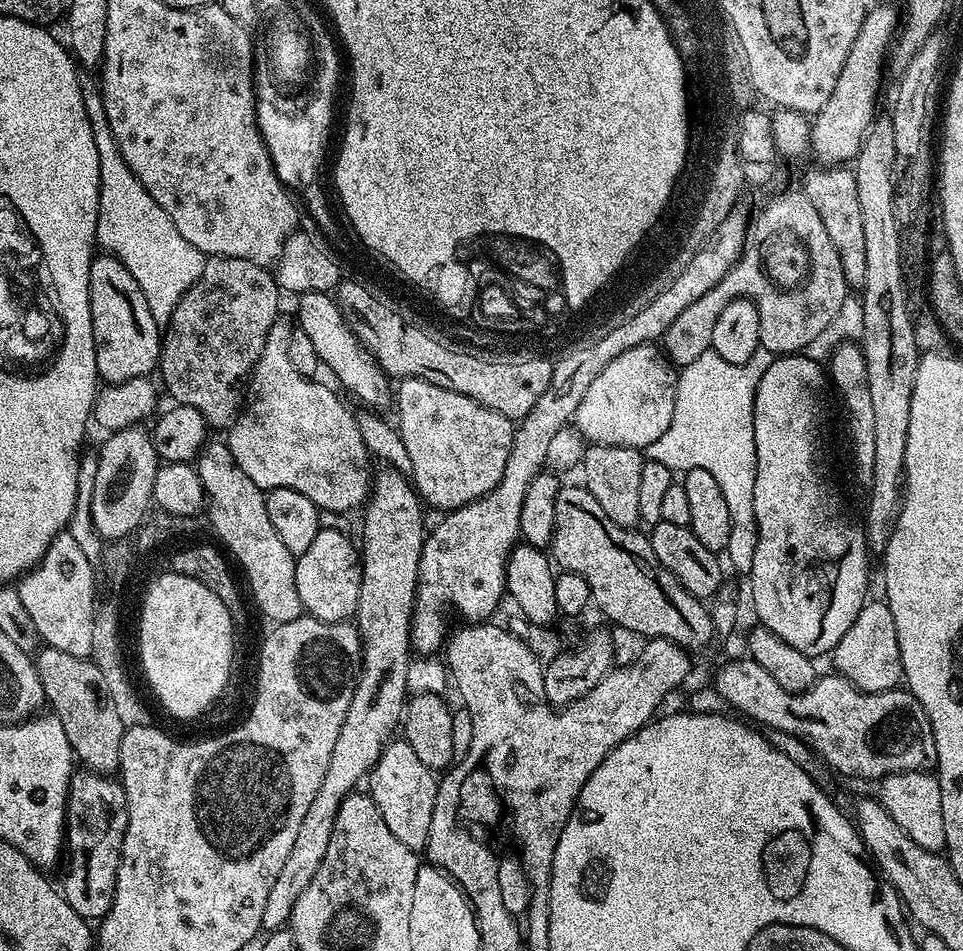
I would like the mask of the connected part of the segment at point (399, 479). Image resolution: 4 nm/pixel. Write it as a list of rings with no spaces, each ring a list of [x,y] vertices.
[[[389,466],[381,467],[381,472],[377,471],[372,478],[372,486],[368,493],[366,503],[363,505],[364,512],[364,548],[362,544],[362,559],[360,561],[360,589],[358,590],[358,606],[354,613],[354,623],[358,634],[360,635],[360,674],[356,677],[356,689],[354,690],[354,698],[350,698],[350,710],[346,710],[346,722],[342,722],[342,731],[338,733],[338,742],[334,742],[334,754],[330,754],[330,766],[326,766],[326,778],[322,778],[322,786],[318,786],[318,794],[314,794],[314,802],[310,802],[310,810],[306,810],[306,818],[302,818],[302,826],[298,826],[298,835],[294,837],[294,850],[290,850],[290,858],[286,858],[286,863],[282,866],[282,870],[278,873],[278,878],[274,878],[274,887],[270,889],[270,895],[266,898],[266,910],[262,910],[261,929],[265,933],[274,932],[278,928],[283,928],[292,919],[292,911],[294,910],[294,902],[298,902],[298,898],[302,898],[302,890],[306,890],[306,886],[310,886],[310,878],[314,878],[314,874],[318,874],[318,866],[322,866],[322,858],[326,858],[326,846],[330,846],[330,834],[334,830],[334,818],[338,814],[338,806],[342,804],[345,798],[351,792],[357,791],[356,784],[365,779],[372,767],[378,762],[378,758],[382,754],[382,750],[393,739],[392,731],[399,729],[402,724],[402,717],[406,707],[406,701],[409,699],[408,691],[408,665],[410,663],[410,645],[412,642],[412,610],[416,607],[416,584],[420,581],[420,559],[422,558],[422,546],[426,535],[426,524],[424,528],[424,512],[425,505],[422,503],[411,479],[403,472],[397,472]]]

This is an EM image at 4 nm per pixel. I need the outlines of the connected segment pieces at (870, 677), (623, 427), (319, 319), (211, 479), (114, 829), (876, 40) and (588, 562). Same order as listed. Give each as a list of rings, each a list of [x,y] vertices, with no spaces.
[[[869,599],[863,610],[854,618],[854,626],[842,634],[830,653],[832,664],[839,675],[844,676],[856,688],[864,692],[888,692],[901,683],[904,675],[902,658],[898,650],[898,638],[894,630],[894,614],[890,614],[883,599]]]
[[[643,344],[626,350],[598,374],[586,390],[574,417],[578,433],[589,443],[624,445],[627,448],[647,449],[650,442],[660,438],[673,418],[674,398],[677,394],[677,369],[663,351],[653,344]]]
[[[326,292],[299,293],[300,305],[296,308],[295,323],[299,331],[305,332],[318,350],[318,358],[325,369],[336,375],[336,380],[352,396],[361,400],[368,410],[383,410],[390,404],[390,380],[382,369],[376,365],[376,360],[360,345],[360,339],[352,333],[335,299]]]
[[[205,443],[200,455],[194,461],[194,467],[206,497],[206,513],[219,543],[230,553],[231,559],[240,563],[244,576],[248,579],[248,588],[252,591],[252,600],[260,607],[260,612],[273,625],[294,622],[304,612],[302,598],[298,598],[296,581],[296,557],[286,550],[282,538],[278,538],[270,514],[266,514],[264,501],[265,489],[254,486],[250,478],[234,462],[227,443]]]
[[[87,770],[73,771],[72,781],[68,787],[68,811],[66,813],[66,864],[68,860],[68,869],[64,872],[64,884],[62,883],[62,891],[66,902],[70,902],[70,906],[74,909],[74,914],[78,914],[83,920],[89,922],[99,922],[104,919],[104,915],[110,910],[110,906],[114,902],[114,886],[118,878],[118,866],[122,858],[122,842],[126,838],[126,822],[128,821],[128,807],[126,806],[126,794],[124,786],[119,779],[113,778],[108,774],[98,772],[89,772]]]
[[[876,4],[873,8],[871,5],[865,11],[862,30],[858,30],[858,38],[854,38],[854,46],[850,46],[850,54],[842,66],[842,74],[838,74],[838,82],[834,82],[834,90],[830,90],[830,98],[826,98],[826,106],[815,112],[810,120],[810,152],[820,159],[817,161],[821,165],[844,166],[855,161],[864,136],[878,115],[876,99],[880,96],[880,83],[884,80],[884,60],[886,64],[901,20],[901,13],[892,4]]]
[[[561,487],[558,502],[554,506],[554,522],[556,529],[550,545],[551,559],[563,571],[573,572],[583,578],[592,591],[591,603],[600,607],[600,612],[606,619],[613,620],[618,627],[625,628],[628,632],[637,632],[643,638],[669,640],[685,650],[704,648],[711,642],[712,636],[714,637],[712,614],[705,601],[691,596],[680,585],[678,578],[674,578],[670,570],[661,566],[652,549],[651,539],[645,533],[643,536],[636,528],[618,526],[618,522],[612,521],[606,515],[606,510],[598,506],[594,494],[590,494],[587,488]]]

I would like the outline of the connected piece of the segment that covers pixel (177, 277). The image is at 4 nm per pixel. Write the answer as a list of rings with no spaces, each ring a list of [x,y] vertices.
[[[99,83],[88,84],[88,96],[82,96],[82,106],[86,106],[90,130],[94,130],[94,146],[98,146],[100,197],[96,223],[97,245],[107,255],[122,262],[130,274],[134,274],[134,282],[138,282],[138,286],[142,286],[142,294],[146,294],[154,322],[166,326],[172,321],[176,309],[174,298],[194,286],[198,268],[198,260],[197,264],[195,260],[197,250],[190,246],[190,242],[186,242],[186,238],[182,238],[182,234],[178,234],[178,226],[170,222],[166,210],[162,210],[154,198],[150,198],[146,186],[142,186],[134,170],[126,166],[126,158],[122,158],[106,118],[106,106],[102,102]]]

